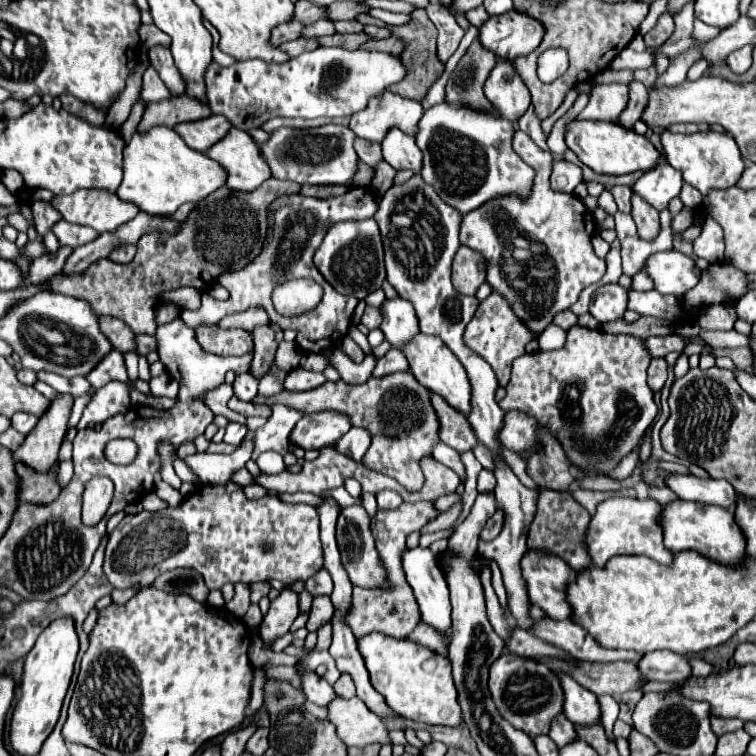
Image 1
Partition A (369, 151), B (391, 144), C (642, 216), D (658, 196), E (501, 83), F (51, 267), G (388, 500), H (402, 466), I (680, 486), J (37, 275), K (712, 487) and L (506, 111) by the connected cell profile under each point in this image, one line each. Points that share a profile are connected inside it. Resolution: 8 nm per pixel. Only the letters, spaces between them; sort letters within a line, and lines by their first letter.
A
B
C
D
E L
F J
G
H
I K

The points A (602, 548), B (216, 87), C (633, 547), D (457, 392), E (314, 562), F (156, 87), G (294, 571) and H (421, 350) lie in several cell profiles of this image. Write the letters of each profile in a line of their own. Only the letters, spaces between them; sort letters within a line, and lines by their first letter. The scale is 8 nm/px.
A C
B
D H
E G
F

